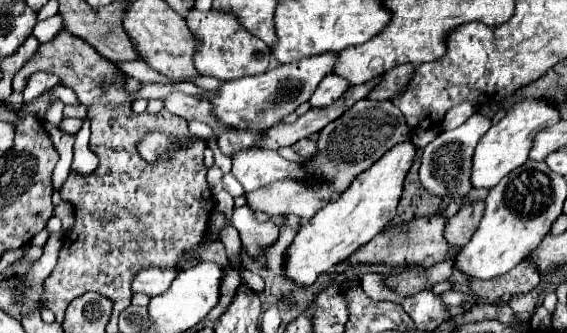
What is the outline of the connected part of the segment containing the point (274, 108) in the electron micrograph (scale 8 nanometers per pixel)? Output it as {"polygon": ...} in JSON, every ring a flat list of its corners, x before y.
{"polygon":[[327,52,311,58,303,58,299,62,281,64,273,70,267,70,257,76,245,76,239,80,229,80,217,90,217,98,211,100,213,112,227,126,247,128,247,130,263,130,275,126,283,116,295,112,301,102,307,102,315,92,315,86,333,70,339,54]]}

